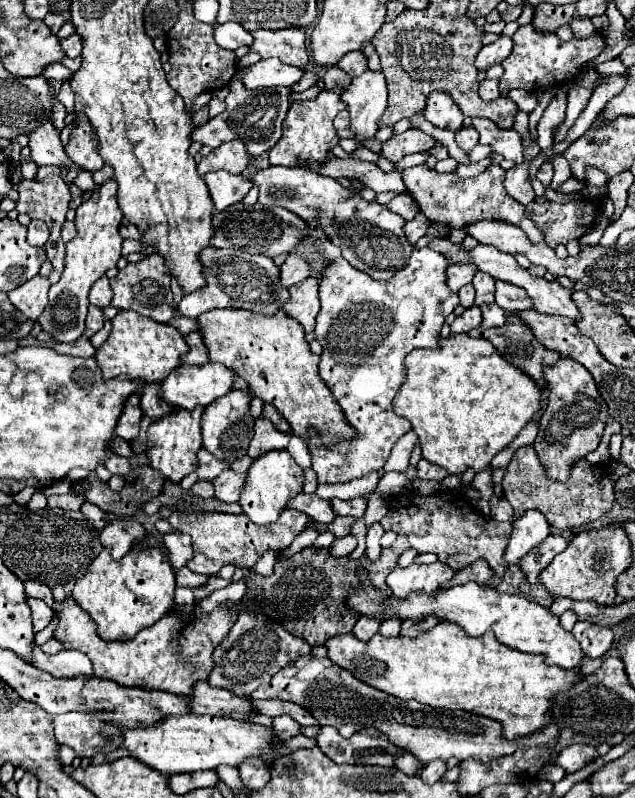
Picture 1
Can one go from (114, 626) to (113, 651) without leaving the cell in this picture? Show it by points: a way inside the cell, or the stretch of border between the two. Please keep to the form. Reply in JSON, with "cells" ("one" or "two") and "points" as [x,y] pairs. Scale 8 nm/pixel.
{"cells":"two","points":[[80,607],[86,613],[89,613],[89,616],[95,621],[99,636],[106,641],[132,640],[141,630],[148,629],[149,626],[154,624]]}

